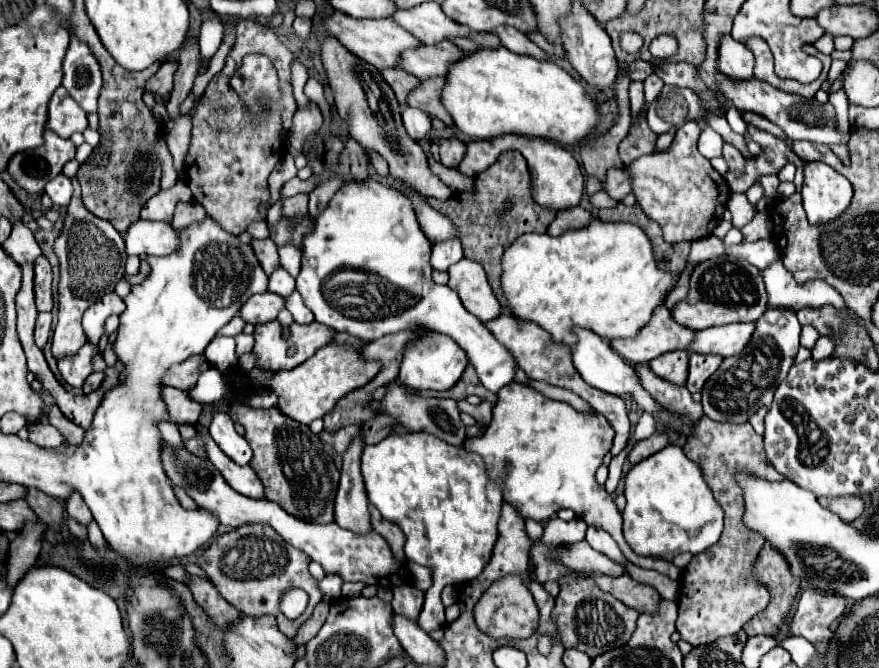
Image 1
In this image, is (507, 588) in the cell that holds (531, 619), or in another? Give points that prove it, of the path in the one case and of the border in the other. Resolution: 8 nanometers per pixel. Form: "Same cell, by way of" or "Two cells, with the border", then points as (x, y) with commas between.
Same cell, by way of (526, 604)

